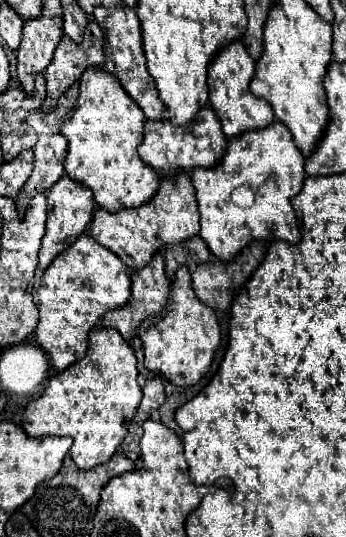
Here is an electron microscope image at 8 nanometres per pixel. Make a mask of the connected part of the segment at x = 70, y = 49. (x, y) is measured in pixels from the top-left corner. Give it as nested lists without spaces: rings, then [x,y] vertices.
[[[95,20],[89,22],[85,28],[85,40],[81,44],[75,44],[71,38],[63,36],[59,48],[55,50],[53,62],[47,66],[45,80],[47,80],[47,98],[43,102],[43,110],[49,112],[55,108],[59,96],[81,78],[81,74],[87,68],[97,68],[105,62],[103,56],[103,42],[105,34],[95,24]]]

